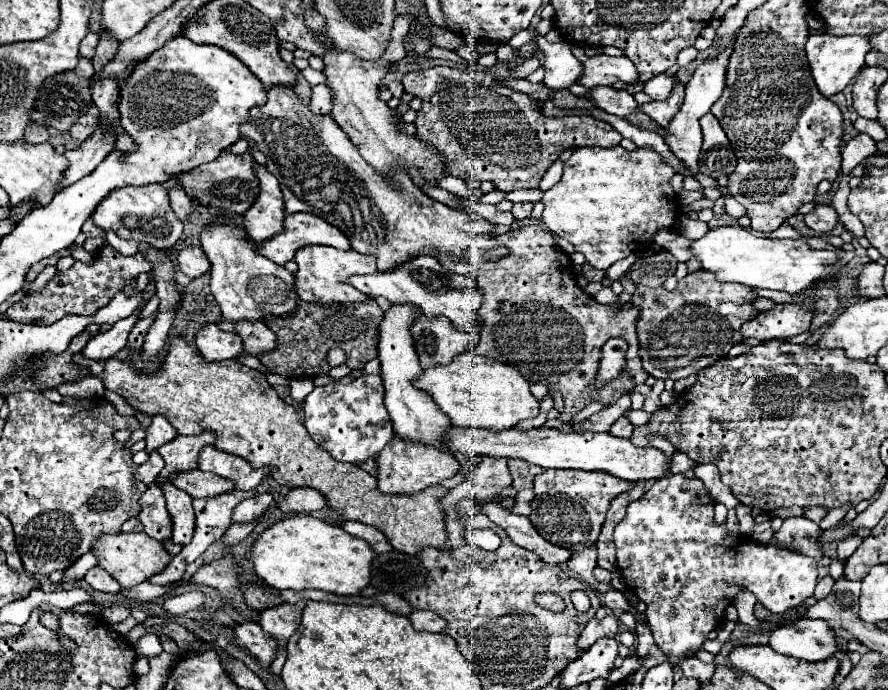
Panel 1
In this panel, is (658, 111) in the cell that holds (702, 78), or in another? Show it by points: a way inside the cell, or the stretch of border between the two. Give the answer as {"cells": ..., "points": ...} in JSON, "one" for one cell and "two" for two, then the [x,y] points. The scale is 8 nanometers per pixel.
{"cells":"two","points":[[665,129],[676,117],[684,103],[685,85]]}

